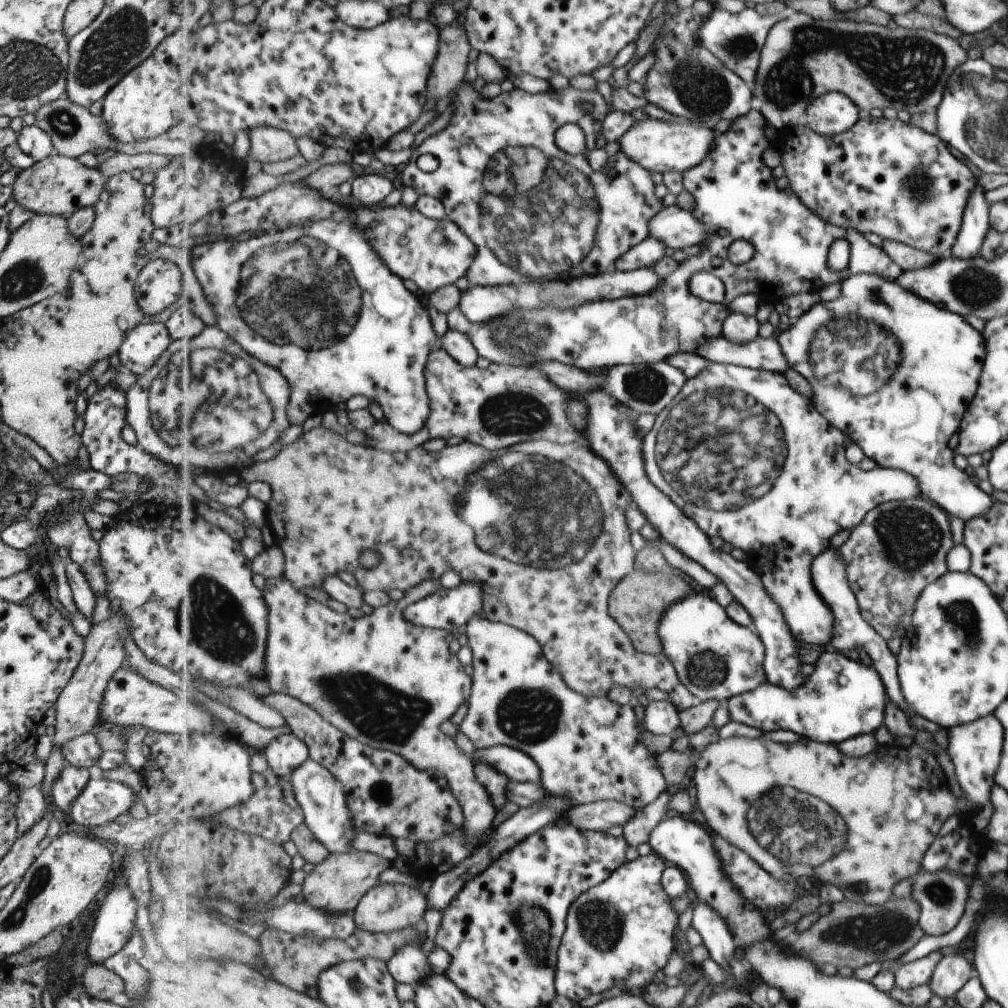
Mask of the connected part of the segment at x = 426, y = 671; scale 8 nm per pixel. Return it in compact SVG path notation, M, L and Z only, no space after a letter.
M269 577L265 580L263 593L268 604L269 609L269 634L268 634L268 646L267 656L265 664L267 664L267 672L265 680L268 682L268 686L272 691L283 693L286 695L294 696L301 700L302 703L308 704L311 708L325 717L325 720L331 722L331 724L337 725L345 734L353 737L355 740L361 741L361 744L369 745L373 748L385 749L396 752L401 756L404 756L411 764L416 765L418 769L434 769L441 771L452 785L453 792L456 793L456 797L460 800L461 806L464 808L464 815L466 816L466 823L464 824L465 830L468 832L468 836L472 837L473 841L481 839L486 833L490 832L490 829L497 818L497 810L493 806L493 800L491 800L491 794L485 788L484 784L476 775L476 764L474 760L465 752L459 749L459 746L455 744L453 737L447 736L444 733L443 724L450 718L455 716L455 712L461 708L461 704L469 702L472 695L472 676L467 674L465 665L460 661L458 655L451 654L451 640L458 638L456 633L452 633L443 629L434 629L433 627L424 627L421 625L413 624L404 615L405 607L418 603L425 596L435 594L440 591L441 580L426 580L425 582L418 584L411 590L407 591L402 599L398 601L391 601L382 607L377 607L372 611L370 615L362 615L358 618L353 618L348 613L335 612L331 610L327 604L321 604L317 600L313 600L313 597L307 596L307 593L298 589L287 577Z

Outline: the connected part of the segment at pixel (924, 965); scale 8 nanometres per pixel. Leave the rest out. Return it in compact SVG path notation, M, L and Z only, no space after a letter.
M940 951L930 952L923 958L908 962L894 971L894 986L903 990L927 984L933 967L942 957Z

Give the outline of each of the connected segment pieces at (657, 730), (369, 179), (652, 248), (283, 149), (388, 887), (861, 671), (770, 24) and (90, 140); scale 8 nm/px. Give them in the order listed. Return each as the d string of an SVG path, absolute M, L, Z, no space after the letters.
M650 701L644 702L645 726L653 734L671 734L682 726L680 712L671 702Z
M379 174L359 175L352 182L351 196L364 205L372 205L385 200L393 192L393 188L398 186L399 180L391 181L387 176L379 176Z
M649 236L641 244L630 248L620 259L616 260L614 268L620 271L632 271L652 266L661 260L665 254L666 244Z
M267 125L252 128L249 133L252 140L249 156L263 165L300 153L296 138L286 130Z
M380 884L372 888L354 910L353 916L359 929L376 933L390 933L403 931L407 927L415 927L419 924L430 908L427 894L421 894L417 888L407 884Z
M841 652L822 653L814 671L796 689L774 685L765 678L757 688L728 699L729 718L764 733L791 731L802 737L841 744L845 739L873 733L883 724L887 709L887 690L880 673L870 666L845 657Z
M744 8L738 13L731 13L722 9L713 10L700 31L700 44L717 55L730 69L733 69L733 72L736 72L748 82L749 86L753 87L767 37L778 22L787 18L787 15L763 16L759 14L756 8Z
M65 93L55 100L42 104L34 116L34 124L49 137L53 152L57 152L59 155L77 159L80 154L93 152L95 148L99 147L113 148L117 143L108 135L100 117L91 114L88 107L71 102Z

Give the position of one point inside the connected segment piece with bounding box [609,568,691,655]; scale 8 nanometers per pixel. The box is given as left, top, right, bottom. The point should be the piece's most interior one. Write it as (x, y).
(638, 604)

